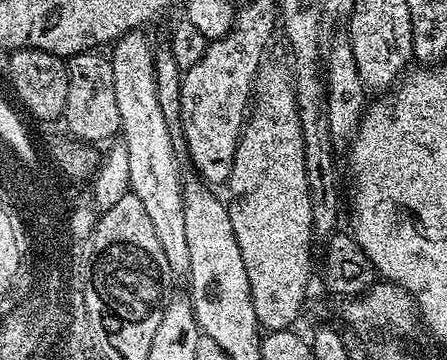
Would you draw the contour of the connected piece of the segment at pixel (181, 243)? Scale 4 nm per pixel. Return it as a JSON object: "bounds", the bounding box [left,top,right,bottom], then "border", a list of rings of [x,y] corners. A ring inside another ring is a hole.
{"bounds":[109,31,190,275],"border":[[[142,31],[128,32],[114,41],[109,52],[111,74],[114,75],[114,89],[121,124],[121,139],[123,147],[128,152],[128,178],[130,191],[136,194],[139,202],[146,207],[151,224],[155,228],[156,238],[167,257],[169,271],[172,275],[188,275],[190,270],[190,255],[188,253],[187,234],[184,233],[184,215],[181,186],[182,176],[179,176],[179,166],[175,160],[177,149],[171,142],[170,131],[167,130],[166,118],[159,107],[157,96],[157,80],[154,78],[153,46],[143,36]]]}

